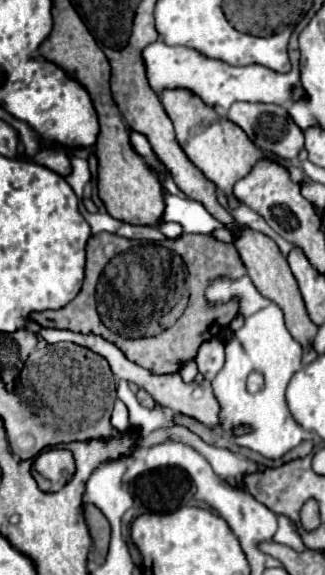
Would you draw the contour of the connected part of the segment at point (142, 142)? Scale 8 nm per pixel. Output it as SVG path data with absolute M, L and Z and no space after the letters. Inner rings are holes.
M131 131L131 145L133 145L133 149L135 149L149 165L153 165L153 169L161 169L161 163L155 163L155 153L153 153L153 149L151 149L151 143L149 143L149 139L147 139L143 133Z

